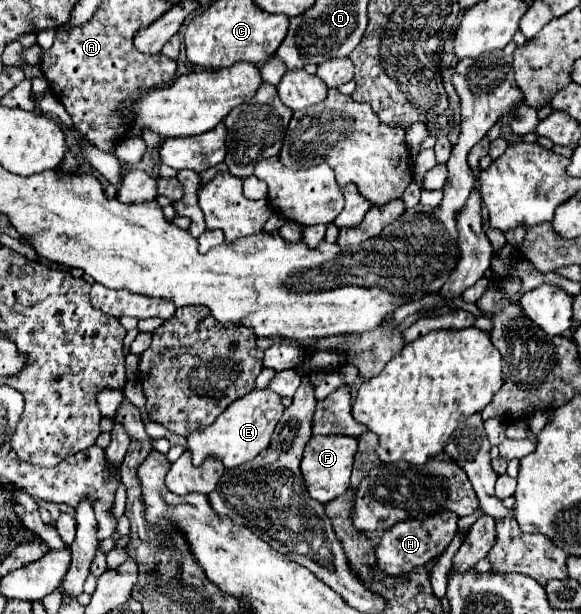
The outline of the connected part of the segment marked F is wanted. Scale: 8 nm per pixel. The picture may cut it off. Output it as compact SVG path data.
M314 435L308 441L302 461L300 461L300 471L312 499L320 503L328 503L348 489L352 457L356 453L356 447L358 447L358 439L346 437L346 435Z

